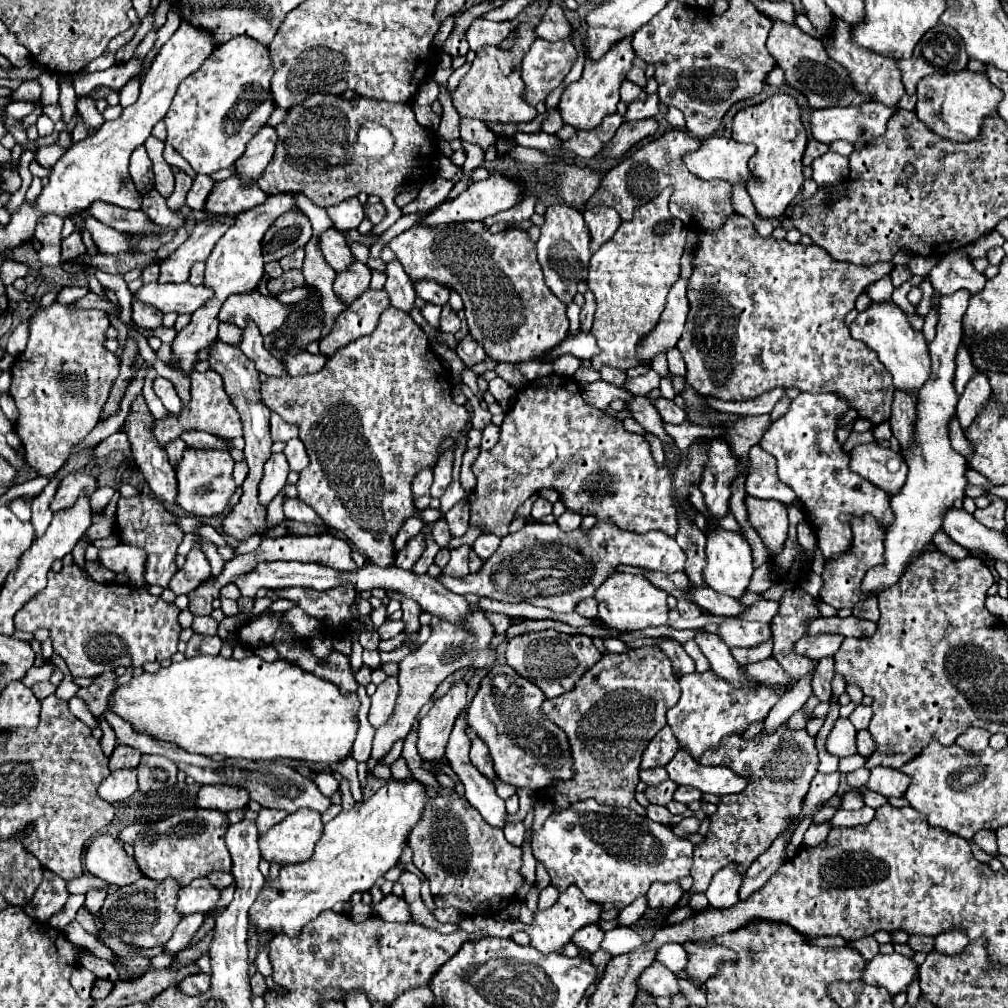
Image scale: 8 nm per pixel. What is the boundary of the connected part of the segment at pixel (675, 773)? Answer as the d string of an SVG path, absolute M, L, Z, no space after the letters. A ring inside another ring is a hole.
M683 749L675 753L671 763L667 763L665 771L669 779L677 785L689 785L703 793L713 793L719 797L743 791L743 787L747 785L747 779L737 777L731 769L703 767Z

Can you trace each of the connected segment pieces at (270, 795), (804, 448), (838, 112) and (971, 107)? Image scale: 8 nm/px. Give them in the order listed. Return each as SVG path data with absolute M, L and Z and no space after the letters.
M107 709L107 721L109 725L115 729L117 733L117 743L121 745L129 745L129 747L135 747L139 749L141 753L157 753L157 755L163 755L167 759L173 759L177 763L177 767L181 771L185 771L187 775L191 775L197 783L201 785L231 785L231 787L241 787L241 789L247 789L249 791L249 797L257 803L261 803L261 807L267 807L267 809L283 809L283 811L297 811L301 807L307 807L307 809L313 809L313 811L319 811L323 813L329 805L331 805L331 799L325 797L321 791L317 791L317 785L313 781L309 781L307 777L299 775L295 769L283 765L283 763L273 763L273 761L249 761L249 759L223 759L223 761L215 761L211 757L203 757L203 755L191 755L183 749L179 749L177 745L173 743L165 743L165 741L157 741L149 735L143 735L143 733L137 733L131 723L127 723L125 719L117 717L113 711Z
M799 393L787 415L783 415L781 419L773 421L771 427L765 431L759 447L765 449L769 455L773 455L777 459L777 471L779 471L779 479L783 483L787 483L795 495L803 501L803 509L807 515L807 521L811 523L811 527L815 529L817 535L817 543L825 555L825 559L843 553L849 549L851 545L851 529L849 523L839 519L843 515L857 515L863 517L865 513L873 515L875 519L879 519L885 527L889 527L889 523L893 521L893 511L889 505L889 495L885 491L879 491L879 487L875 487L873 483L867 483L867 479L863 479L857 473L849 471L849 455L841 451L841 443L835 439L835 431L839 429L839 417L849 409L849 405L833 395L833 393L821 393L821 395L813 395L813 393Z
M871 101L871 103L863 103L863 105L857 105L857 107L831 107L831 109L813 109L811 115L809 115L809 125L811 125L811 133L813 133L813 139L821 141L821 143L833 143L833 141L839 141L839 139L845 139L845 141L851 141L855 143L857 139L865 139L867 143L881 137L885 133L885 125L887 121L891 119L891 115L895 113L897 109L891 109L891 107L885 107L883 103L879 101Z
M949 71L949 75L929 75L917 83L917 117L937 135L949 141L973 141L983 125L983 119L997 109L1003 93L987 79L985 73Z

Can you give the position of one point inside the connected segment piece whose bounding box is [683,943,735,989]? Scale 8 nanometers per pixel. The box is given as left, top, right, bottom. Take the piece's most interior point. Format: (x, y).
(702, 962)

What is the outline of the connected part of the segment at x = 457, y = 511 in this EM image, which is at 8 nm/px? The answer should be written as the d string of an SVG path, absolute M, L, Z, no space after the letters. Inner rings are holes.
M461 499L457 505L453 505L445 513L445 521L447 521L449 531L451 531L453 537L465 535L465 531L469 527L469 501L467 499Z

